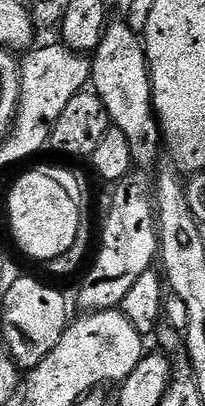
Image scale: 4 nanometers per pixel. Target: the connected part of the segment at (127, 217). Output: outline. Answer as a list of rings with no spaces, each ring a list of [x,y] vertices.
[[[122,182],[115,187],[118,189],[110,200],[110,209],[102,224],[102,245],[99,248],[97,245],[94,265],[92,260],[81,277],[83,280],[78,288],[78,304],[87,313],[108,312],[122,305],[124,294],[132,290],[133,284],[140,279],[140,274],[151,271],[153,264],[150,263],[153,260],[155,263],[158,256],[155,201],[144,185],[130,183]]]

